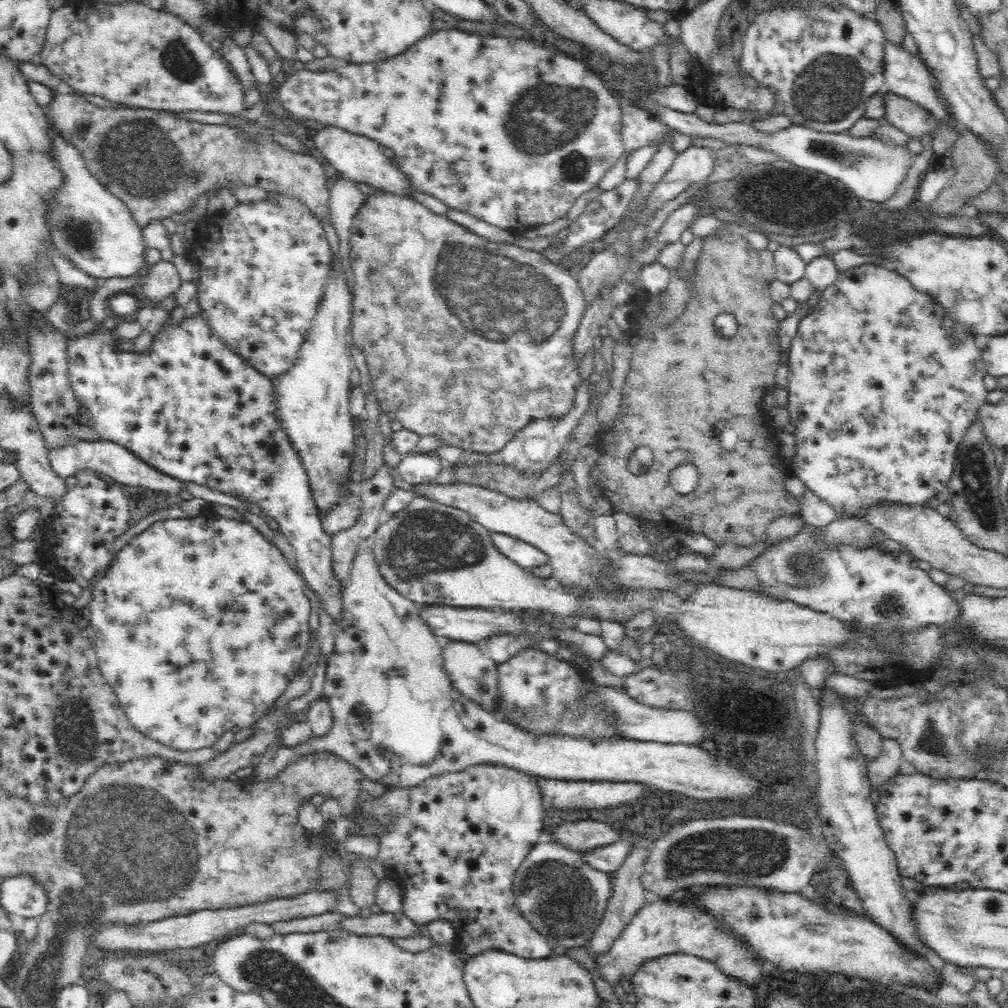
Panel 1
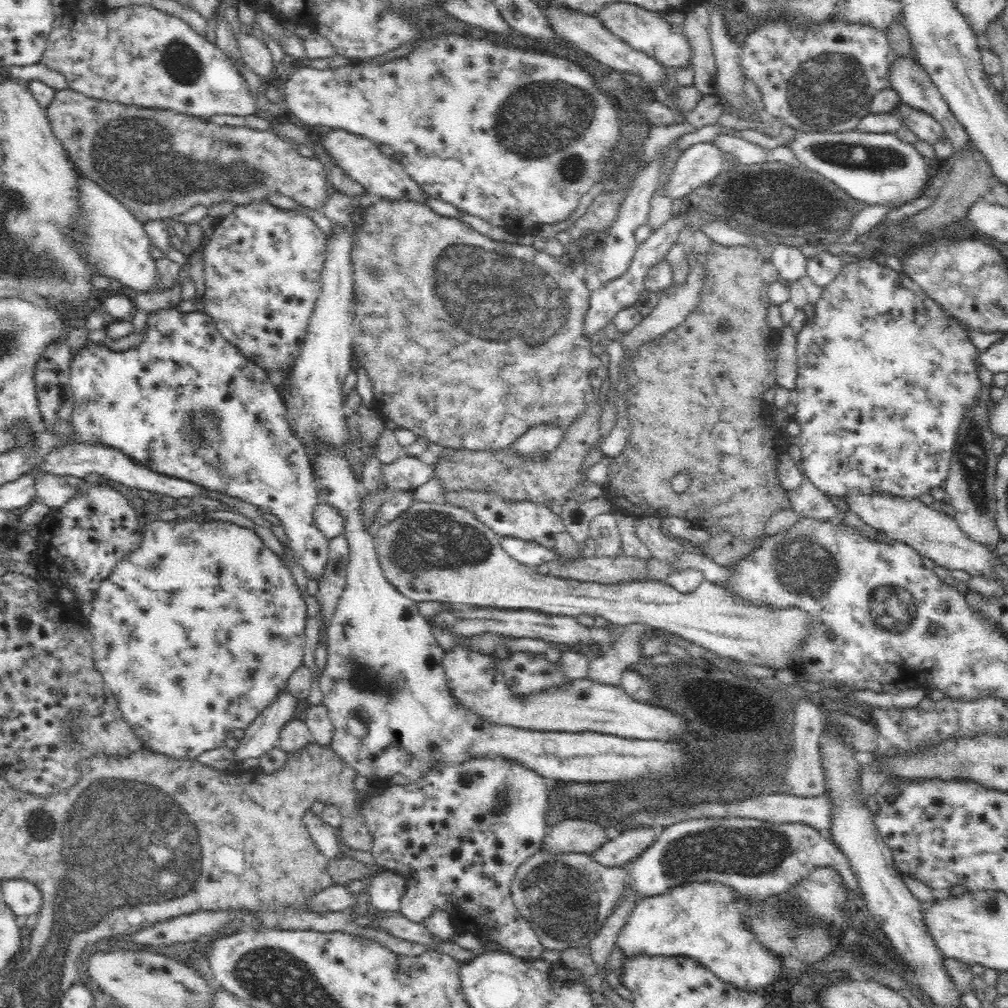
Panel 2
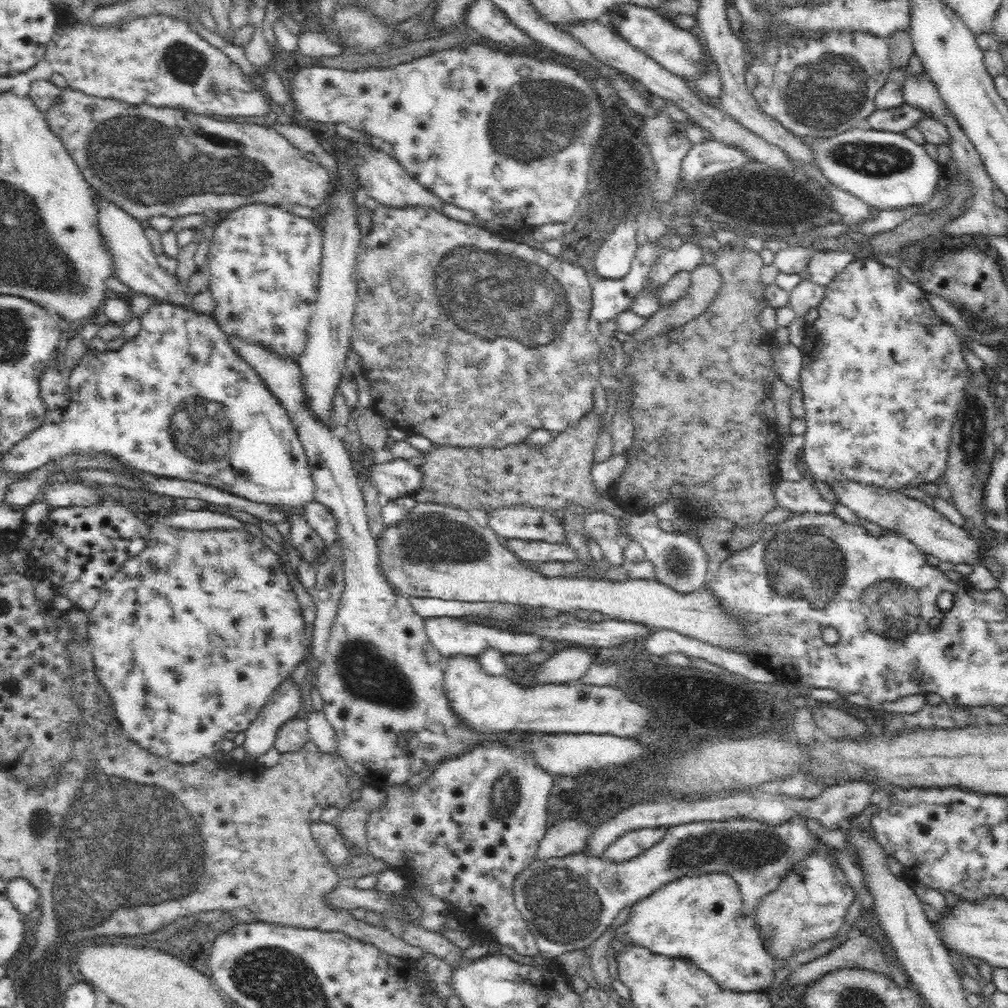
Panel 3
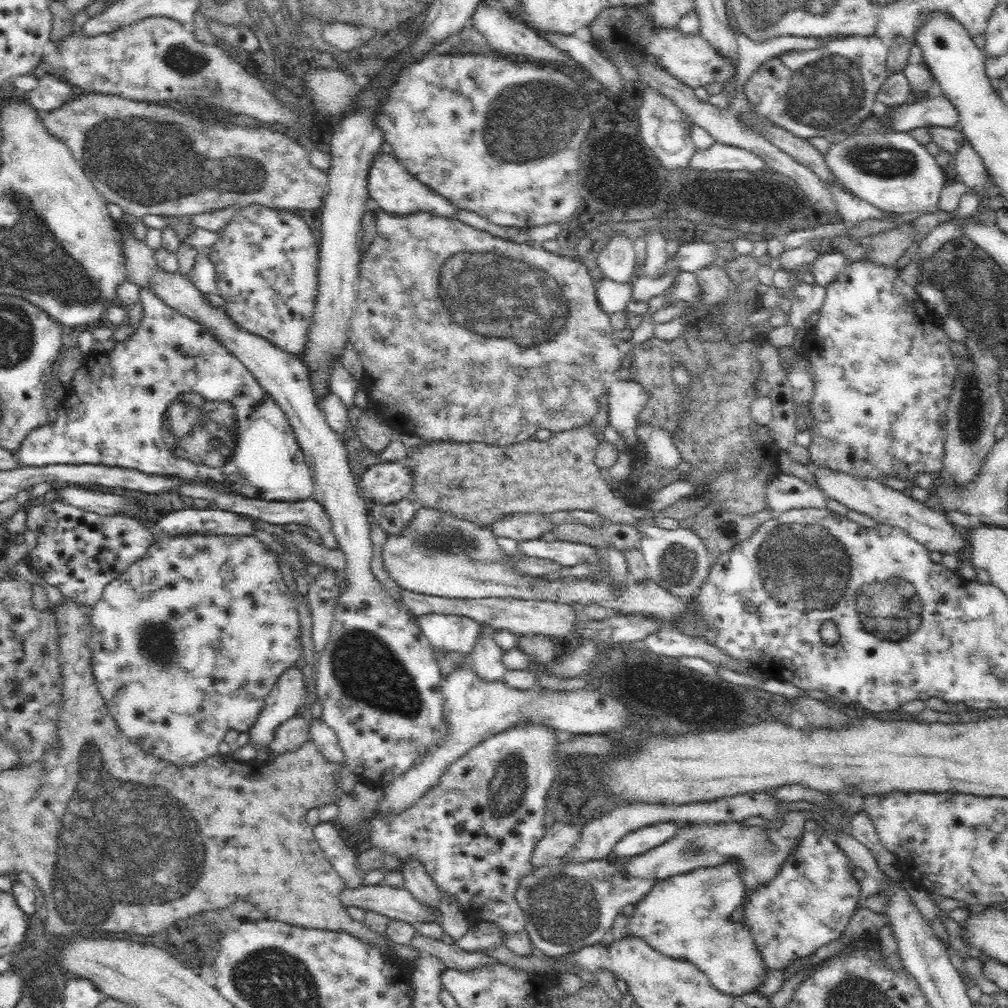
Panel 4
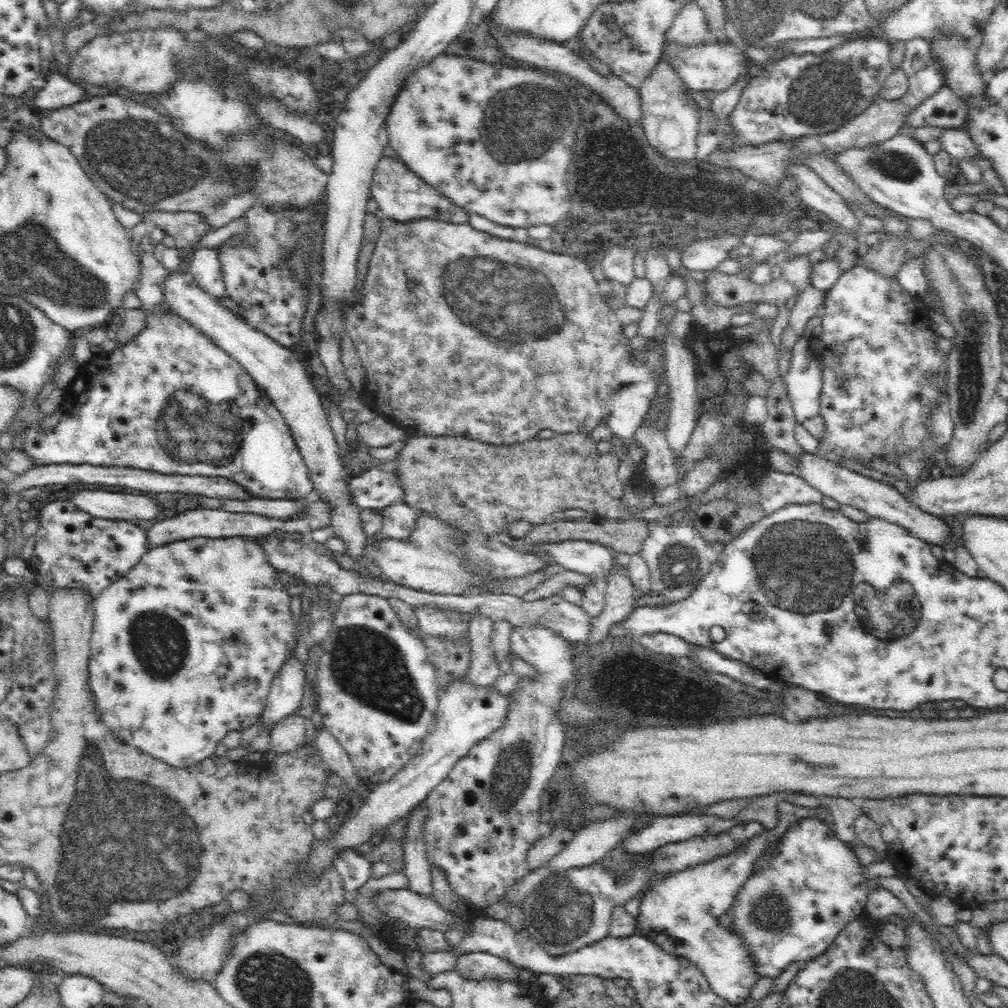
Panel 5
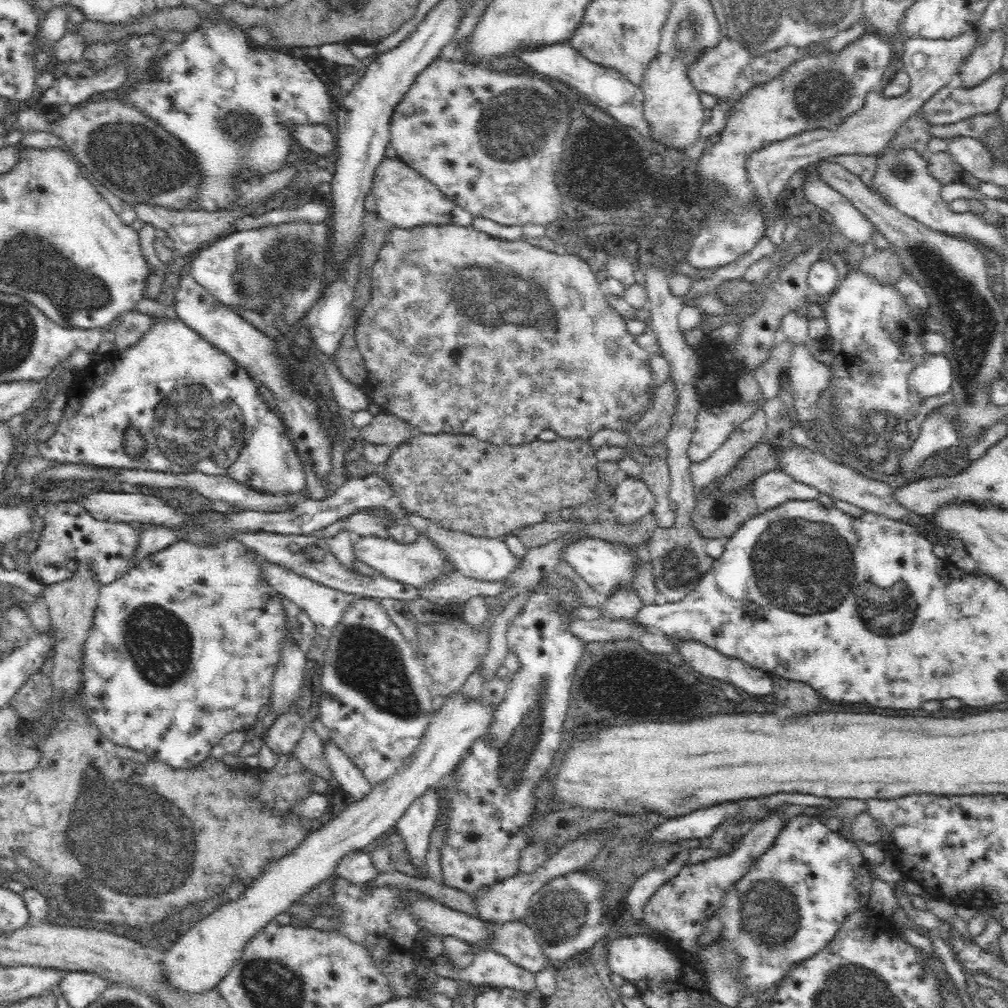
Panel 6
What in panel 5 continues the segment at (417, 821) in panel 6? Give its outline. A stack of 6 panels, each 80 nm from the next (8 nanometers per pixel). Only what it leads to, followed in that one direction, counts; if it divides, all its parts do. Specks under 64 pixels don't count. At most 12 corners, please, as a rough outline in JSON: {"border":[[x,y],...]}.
{"border":[[420,825],[409,828],[403,850],[406,888],[433,896],[433,872],[420,841]]}

